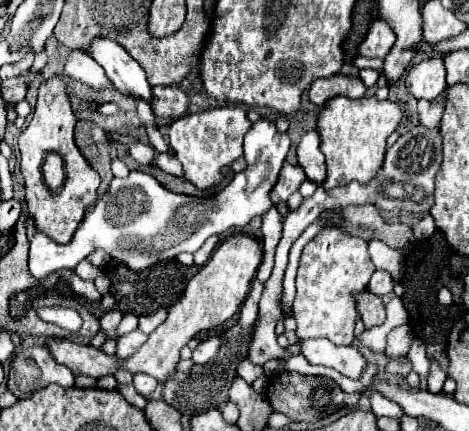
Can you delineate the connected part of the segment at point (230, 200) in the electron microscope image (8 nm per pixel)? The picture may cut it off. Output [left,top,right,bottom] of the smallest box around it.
[28,119,288,281]

